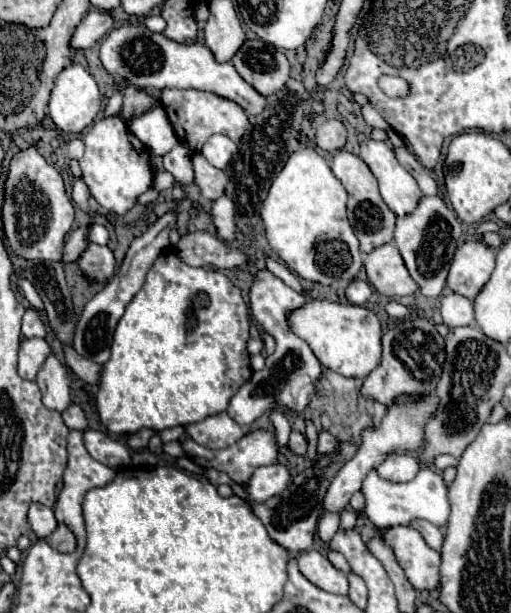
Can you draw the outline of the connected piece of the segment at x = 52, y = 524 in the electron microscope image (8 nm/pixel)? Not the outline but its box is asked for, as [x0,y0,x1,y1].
[29,503,57,539]

